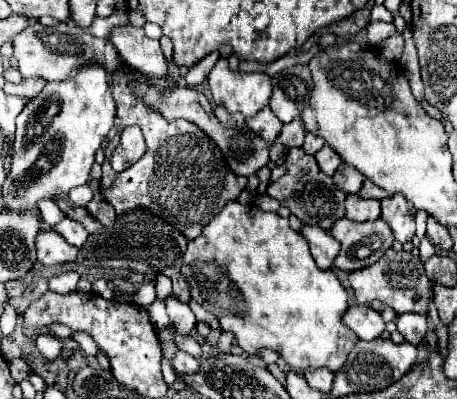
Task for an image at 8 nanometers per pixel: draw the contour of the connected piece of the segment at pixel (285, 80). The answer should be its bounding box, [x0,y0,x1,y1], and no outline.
[269,65,313,123]

